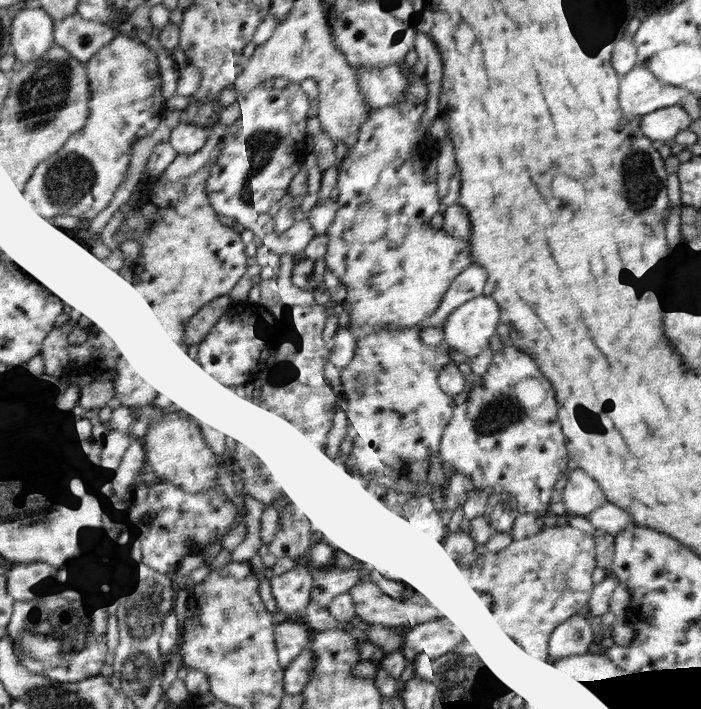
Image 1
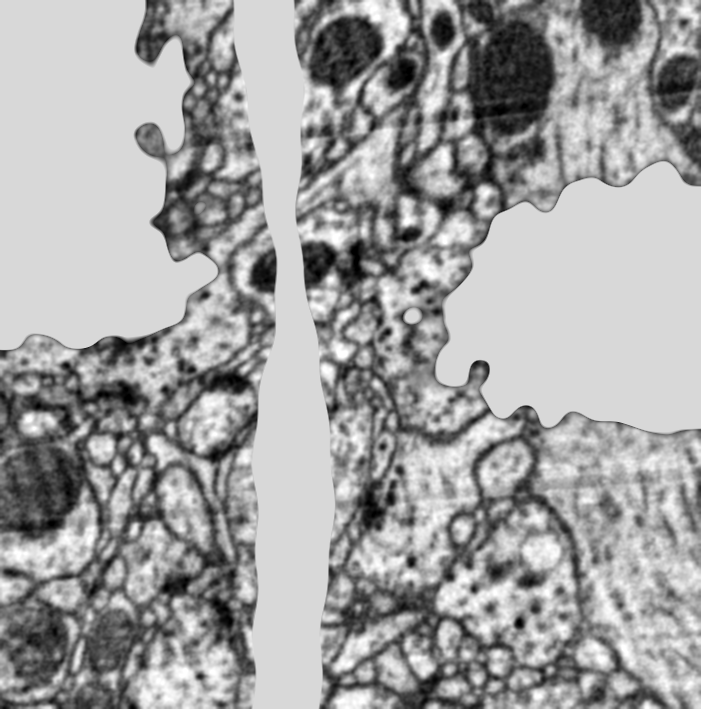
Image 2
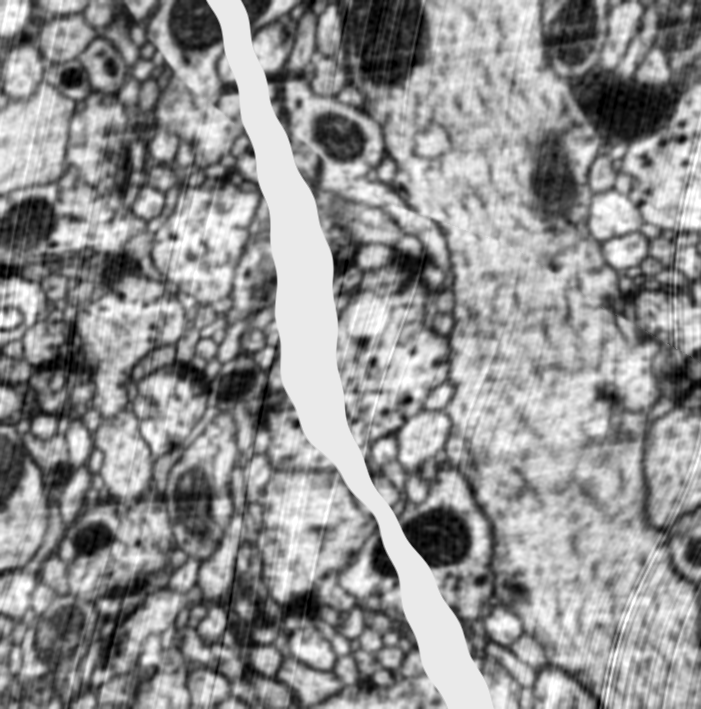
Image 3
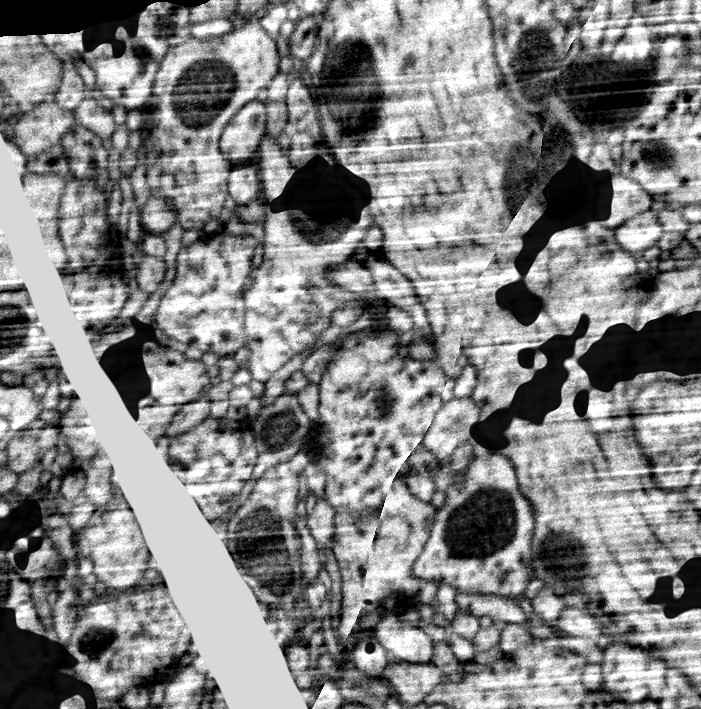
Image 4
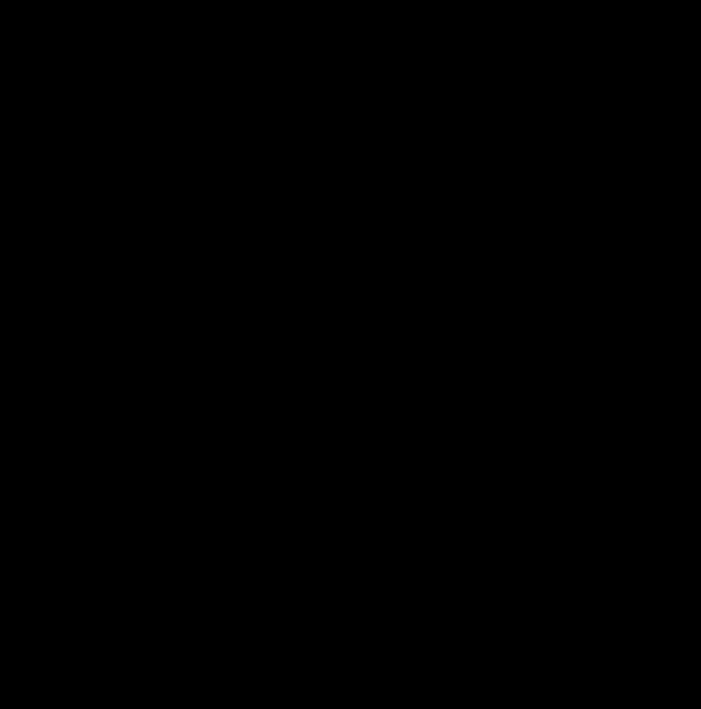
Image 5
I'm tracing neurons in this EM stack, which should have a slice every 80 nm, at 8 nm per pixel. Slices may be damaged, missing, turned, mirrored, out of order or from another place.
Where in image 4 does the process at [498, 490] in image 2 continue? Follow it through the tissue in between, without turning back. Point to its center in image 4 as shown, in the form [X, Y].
[451, 428]

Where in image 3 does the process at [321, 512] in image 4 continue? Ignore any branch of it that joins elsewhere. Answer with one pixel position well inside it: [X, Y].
[256, 474]

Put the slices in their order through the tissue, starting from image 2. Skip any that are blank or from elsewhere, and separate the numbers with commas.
2, 1, 3, 4

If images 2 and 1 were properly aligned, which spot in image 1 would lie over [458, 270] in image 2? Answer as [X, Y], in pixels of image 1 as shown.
[414, 127]

